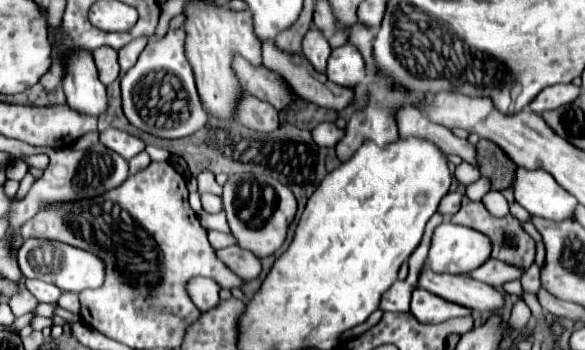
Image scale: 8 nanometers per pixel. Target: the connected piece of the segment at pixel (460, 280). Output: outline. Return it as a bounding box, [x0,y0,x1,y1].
[419,267,503,311]

